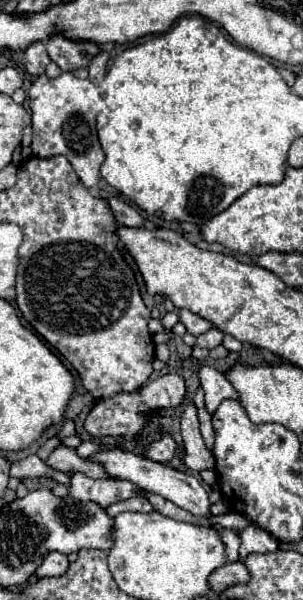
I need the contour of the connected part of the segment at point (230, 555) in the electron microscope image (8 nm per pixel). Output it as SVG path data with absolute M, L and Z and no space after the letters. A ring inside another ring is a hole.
M225 529L225 531L221 531L221 537L223 537L225 549L227 549L227 559L229 561L239 561L239 545L241 545L241 541L239 541L237 531Z

